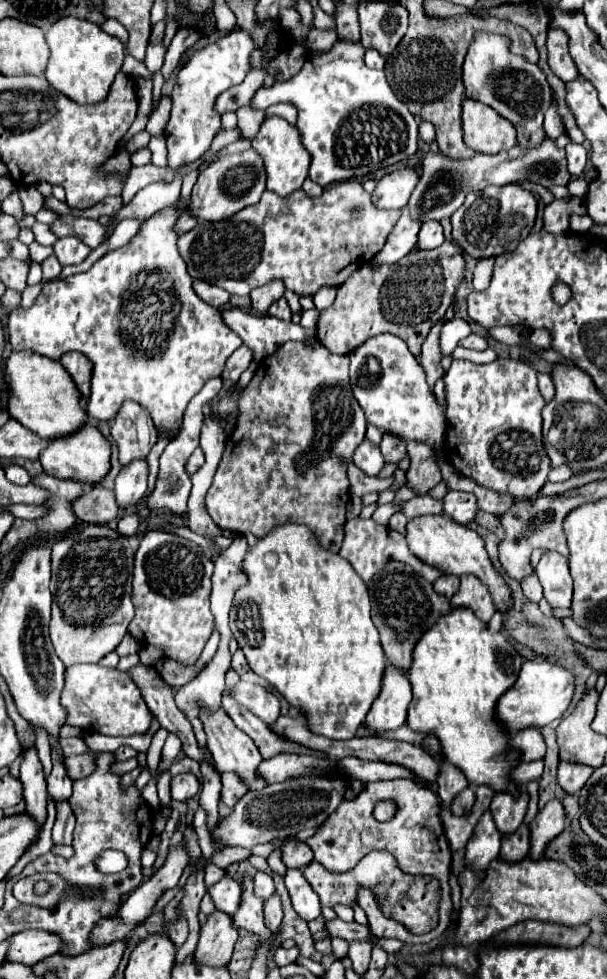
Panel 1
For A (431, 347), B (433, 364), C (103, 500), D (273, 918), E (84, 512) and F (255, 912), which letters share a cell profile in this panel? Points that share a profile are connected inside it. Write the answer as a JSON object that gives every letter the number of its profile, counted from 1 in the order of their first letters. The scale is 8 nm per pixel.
{"A":1,"B":1,"C":2,"D":3,"E":2,"F":4}

